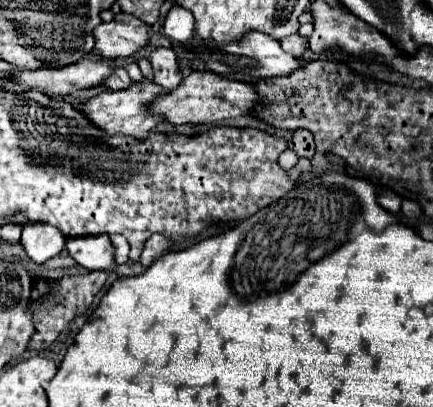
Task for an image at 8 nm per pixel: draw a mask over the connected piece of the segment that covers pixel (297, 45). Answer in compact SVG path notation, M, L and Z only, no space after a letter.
M291 34L291 36L287 36L287 38L281 40L281 46L283 46L285 52L289 52L289 54L293 54L293 56L301 56L301 54L305 52L307 42L305 42L305 38L301 38L299 34Z

